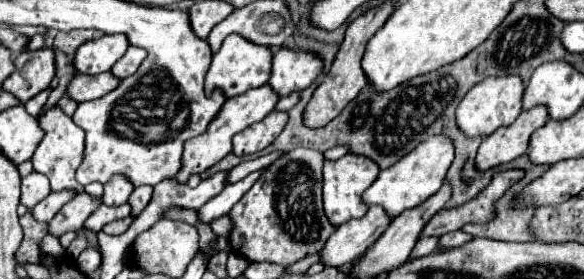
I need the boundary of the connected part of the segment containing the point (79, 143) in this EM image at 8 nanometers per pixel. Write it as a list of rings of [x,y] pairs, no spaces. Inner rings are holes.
[[[57,105],[49,107],[43,115],[39,115],[39,123],[45,131],[45,137],[43,141],[39,143],[39,147],[35,149],[33,157],[31,157],[31,163],[33,163],[33,169],[37,173],[43,173],[49,177],[51,181],[51,189],[53,191],[63,191],[63,189],[75,189],[77,193],[83,191],[83,185],[79,185],[75,181],[75,171],[83,159],[83,139],[85,139],[85,133],[83,129],[79,129],[73,119],[69,115],[65,115]]]

